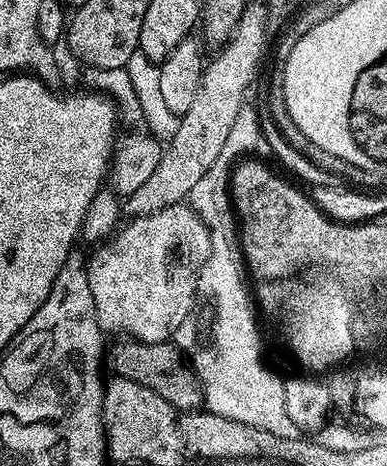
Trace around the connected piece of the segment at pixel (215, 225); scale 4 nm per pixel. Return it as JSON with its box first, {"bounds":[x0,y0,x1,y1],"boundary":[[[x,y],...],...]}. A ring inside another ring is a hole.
{"bounds":[189,105,301,439],"boundary":[[[244,105],[239,110],[237,121],[233,121],[229,128],[229,137],[225,137],[225,145],[217,161],[209,165],[209,173],[193,185],[189,196],[190,207],[197,217],[201,217],[209,233],[207,260],[199,271],[199,287],[209,298],[215,299],[215,351],[211,347],[201,348],[193,358],[193,366],[206,410],[229,417],[229,421],[241,421],[245,425],[265,429],[277,437],[297,439],[301,435],[299,427],[293,425],[293,421],[287,423],[290,417],[285,409],[283,379],[263,364],[263,339],[259,336],[259,323],[255,320],[257,307],[249,283],[247,287],[239,224],[229,190],[232,168],[237,160],[254,152],[251,150],[261,143],[260,118],[260,112],[255,112],[251,105]],[[271,403],[279,403],[279,411],[271,411]]]}

